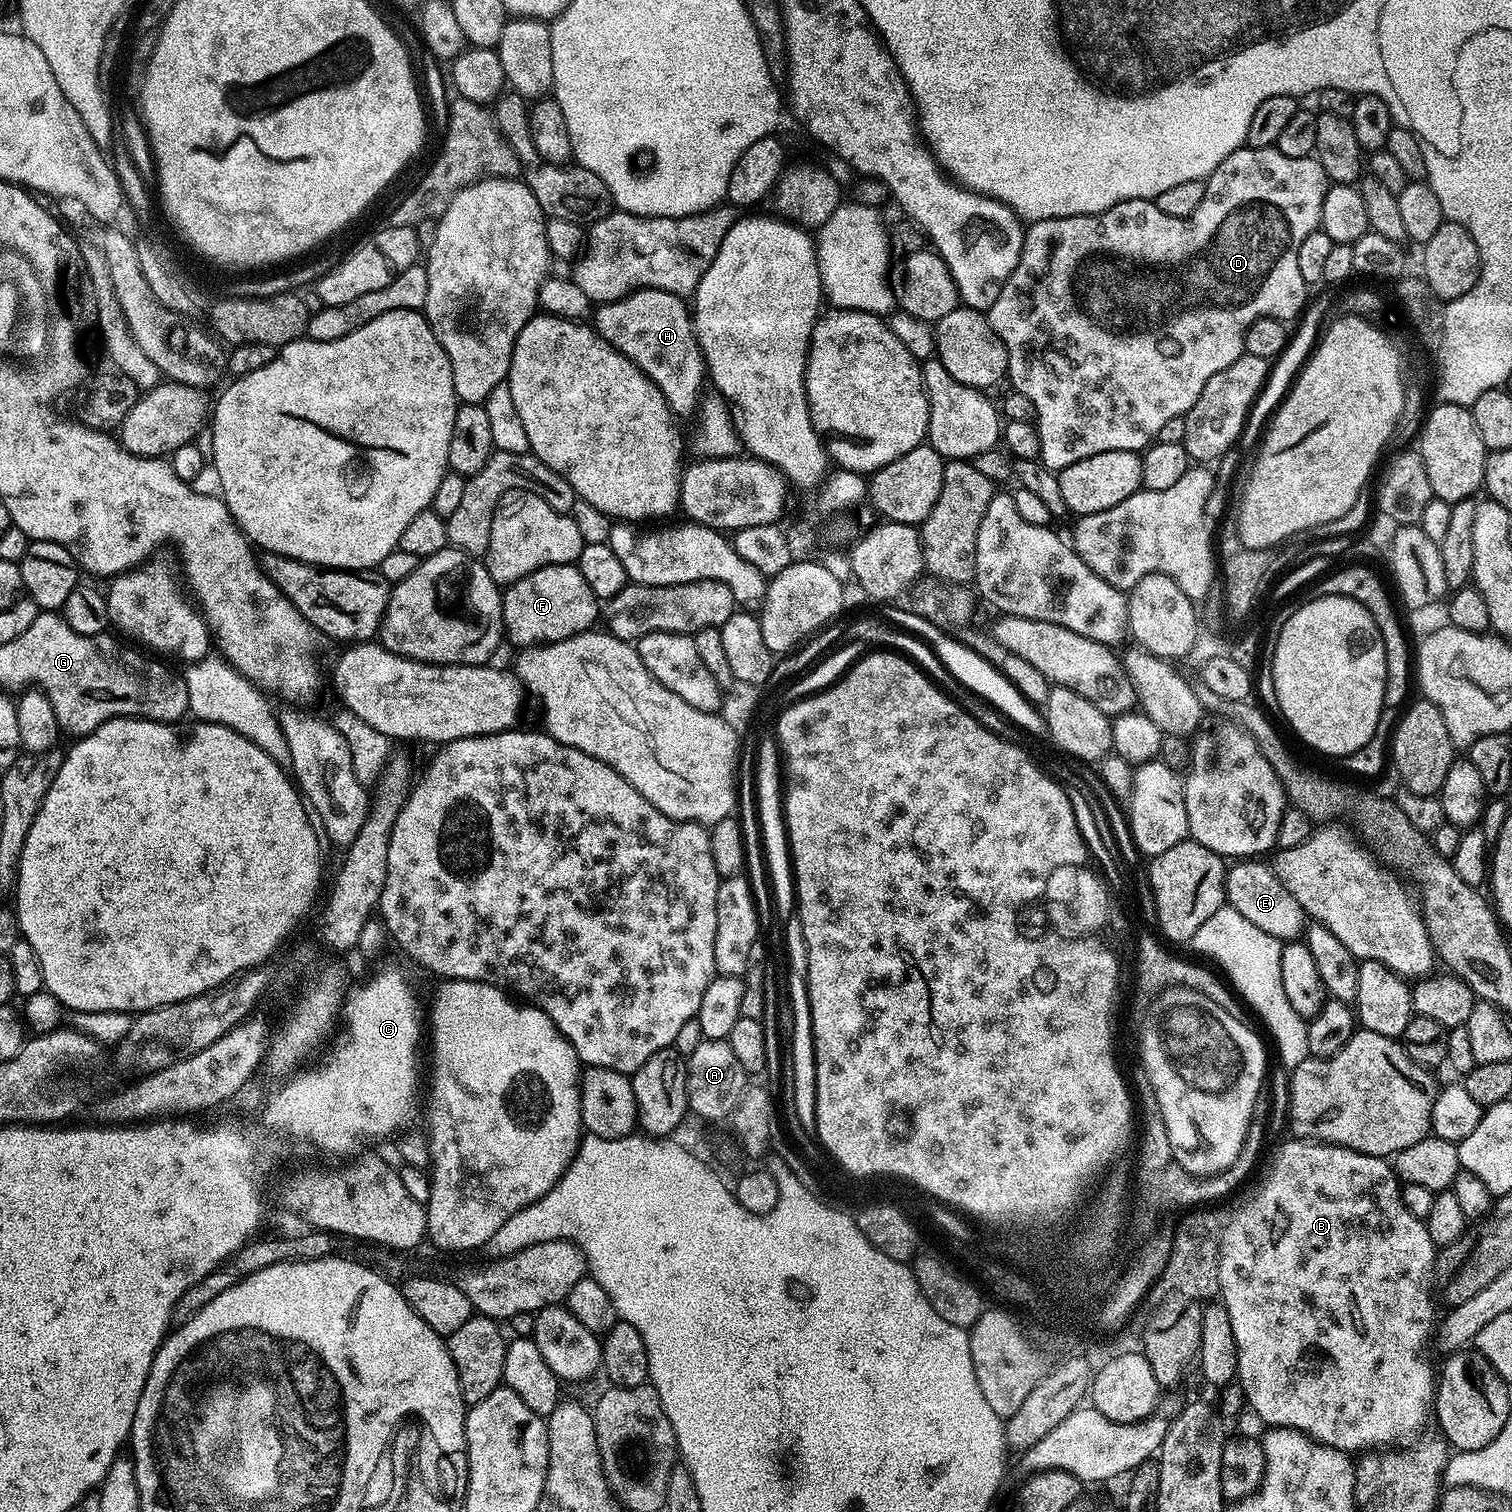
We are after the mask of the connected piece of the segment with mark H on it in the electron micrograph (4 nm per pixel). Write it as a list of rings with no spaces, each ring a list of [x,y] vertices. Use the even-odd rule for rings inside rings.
[[[640,288],[636,292],[630,292],[627,296],[611,300],[608,304],[599,305],[595,309],[596,324],[594,331],[610,346],[618,349],[631,364],[640,367],[641,372],[656,385],[658,390],[666,398],[668,407],[677,417],[688,416],[696,408],[696,399],[700,396],[700,387],[706,384],[706,369],[704,356],[700,353],[700,347],[696,341],[696,331],[692,329],[692,313],[689,305],[684,305],[681,297],[670,294],[666,290],[657,288]]]

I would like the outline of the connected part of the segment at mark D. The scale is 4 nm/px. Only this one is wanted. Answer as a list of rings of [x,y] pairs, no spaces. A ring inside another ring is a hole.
[[[1245,146],[1227,156],[1207,177],[1206,198],[1202,198],[1198,210],[1186,218],[1170,218],[1170,214],[1162,214],[1162,210],[1158,210],[1156,203],[1151,200],[1127,200],[1089,216],[1031,221],[1024,234],[1022,258],[1018,258],[1014,274],[1006,278],[1002,294],[998,294],[994,306],[988,308],[986,315],[994,334],[1002,338],[1008,351],[1007,379],[1012,380],[1011,387],[1026,394],[1032,403],[1034,423],[1040,439],[1039,463],[1045,468],[1059,470],[1074,462],[1082,462],[1082,458],[1110,450],[1143,453],[1156,440],[1158,430],[1162,430],[1164,423],[1170,422],[1170,418],[1188,415],[1194,402],[1198,402],[1198,394],[1202,394],[1202,386],[1206,386],[1206,382],[1214,378],[1218,370],[1226,370],[1230,362],[1245,355],[1244,335],[1259,316],[1273,316],[1285,322],[1295,321],[1304,312],[1310,296],[1309,285],[1304,283],[1298,270],[1298,250],[1306,234],[1320,228],[1322,202],[1329,187],[1326,170],[1322,170],[1320,161],[1312,156],[1286,158],[1286,154],[1274,146]]]

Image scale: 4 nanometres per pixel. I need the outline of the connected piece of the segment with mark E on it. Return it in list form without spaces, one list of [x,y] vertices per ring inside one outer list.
[[[1244,858],[1227,869],[1224,877],[1224,894],[1227,903],[1242,918],[1247,918],[1258,930],[1266,930],[1274,938],[1281,942],[1291,942],[1301,939],[1306,927],[1306,917],[1302,906],[1298,906],[1298,898],[1282,886],[1282,882],[1276,877],[1275,867],[1271,863],[1263,864],[1260,858]]]

